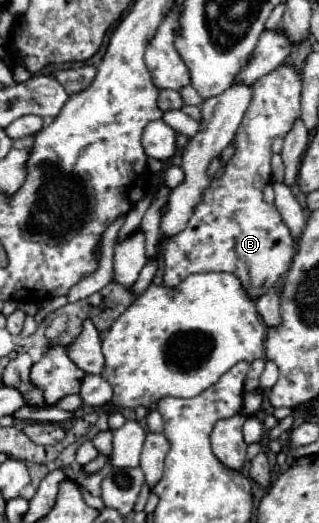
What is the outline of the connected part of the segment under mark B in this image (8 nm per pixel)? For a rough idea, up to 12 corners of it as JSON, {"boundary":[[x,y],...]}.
{"boundary":[[300,75],[260,77],[234,157],[186,229],[160,243],[166,287],[236,275],[256,301],[296,241],[270,183],[274,137],[300,117]]}

